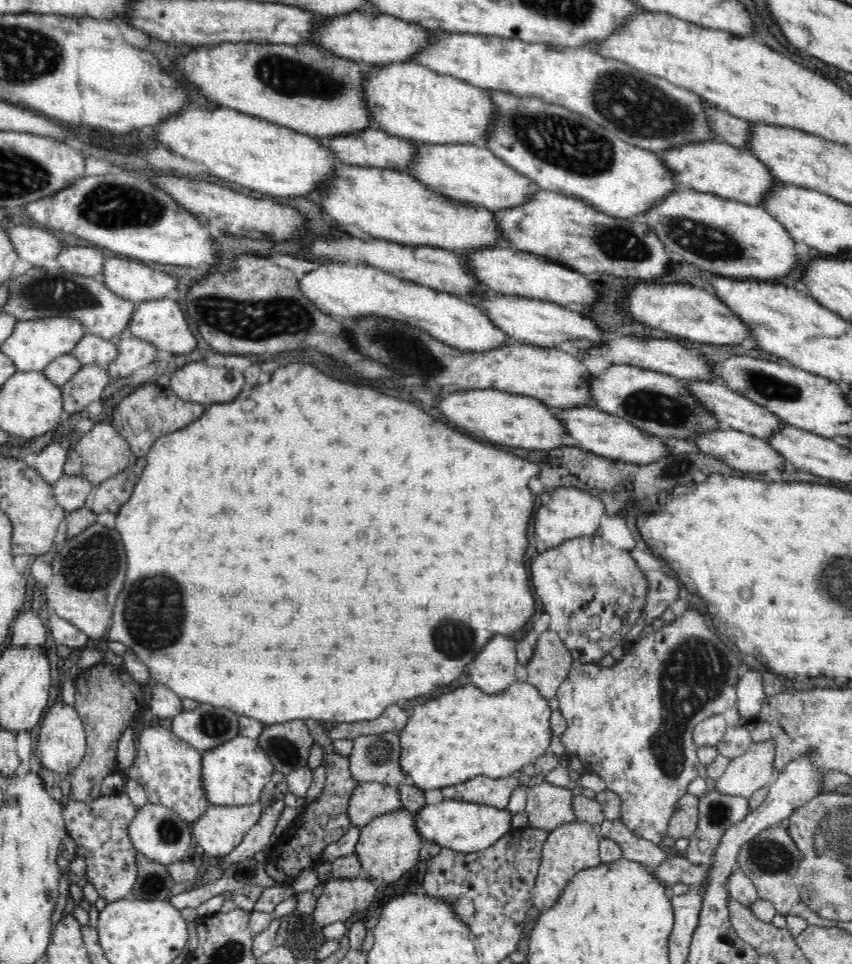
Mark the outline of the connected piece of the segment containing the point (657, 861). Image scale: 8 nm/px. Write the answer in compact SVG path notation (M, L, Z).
M605 819L596 827L596 831L600 838L614 840L622 850L622 857L626 860L636 861L654 869L668 858L668 854L662 850L660 844L653 844L649 840L638 837L626 827L622 820Z

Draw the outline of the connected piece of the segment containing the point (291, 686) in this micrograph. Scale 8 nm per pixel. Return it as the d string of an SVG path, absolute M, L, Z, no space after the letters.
M288 364L284 368L278 368L272 374L272 380L268 384L260 384L252 388L250 392L242 392L236 400L228 404L215 404L206 406L202 416L198 416L184 428L174 432L161 434L158 440L150 446L146 456L147 464L142 474L134 485L132 494L126 504L120 507L115 520L115 529L120 533L122 544L128 554L128 576L124 590L120 592L116 600L110 628L107 637L116 642L122 642L127 648L142 660L148 667L149 676L157 680L158 684L166 685L166 688L177 694L181 699L190 699L198 704L208 704L216 708L228 708L233 710L239 716L255 718L264 725L284 724L290 720L316 720L328 725L335 723L358 723L361 721L372 720L382 716L382 708L388 708L390 704L396 704L398 700L410 700L416 696L426 696L438 686L446 686L454 682L456 676L462 676L464 666L470 664L470 660L482 650L482 646L494 636L494 634L510 634L524 628L524 624L530 620L534 614L534 596L530 594L530 580L528 580L528 570L526 570L526 530L528 522L534 512L534 496L528 490L528 480L534 478L540 468L534 462L522 460L514 454L502 452L498 448L486 446L483 442L476 442L436 420L432 420L426 412L416 408L410 402L396 400L386 394L378 394L370 388L358 388L340 380L334 380L320 370L312 368L310 364Z

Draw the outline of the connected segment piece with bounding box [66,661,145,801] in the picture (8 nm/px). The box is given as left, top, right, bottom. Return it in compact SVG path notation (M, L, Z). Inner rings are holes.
M105 662L84 670L76 680L76 711L80 714L86 731L86 754L74 770L66 774L70 782L70 800L91 801L101 796L100 784L103 778L116 771L116 750L122 732L133 721L136 712L142 709L145 696L140 683L120 666Z

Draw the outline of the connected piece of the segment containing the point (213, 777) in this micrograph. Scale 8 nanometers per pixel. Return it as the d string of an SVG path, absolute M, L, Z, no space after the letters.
M242 734L222 741L212 749L204 749L199 754L199 786L206 802L215 806L242 806L258 802L274 771L274 764L260 748L258 739Z

